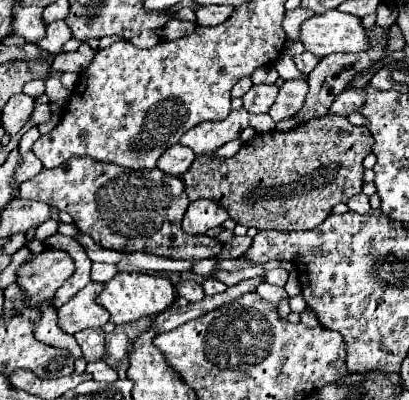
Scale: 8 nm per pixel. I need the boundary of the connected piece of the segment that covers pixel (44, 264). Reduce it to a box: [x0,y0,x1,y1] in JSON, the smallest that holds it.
[17,249,75,305]

